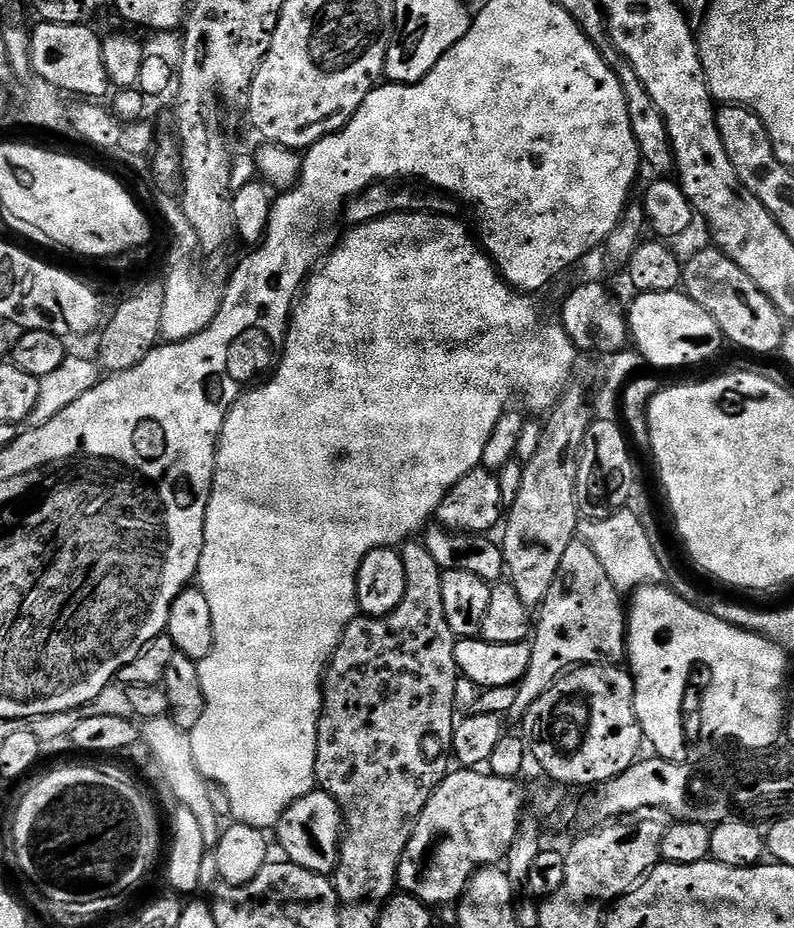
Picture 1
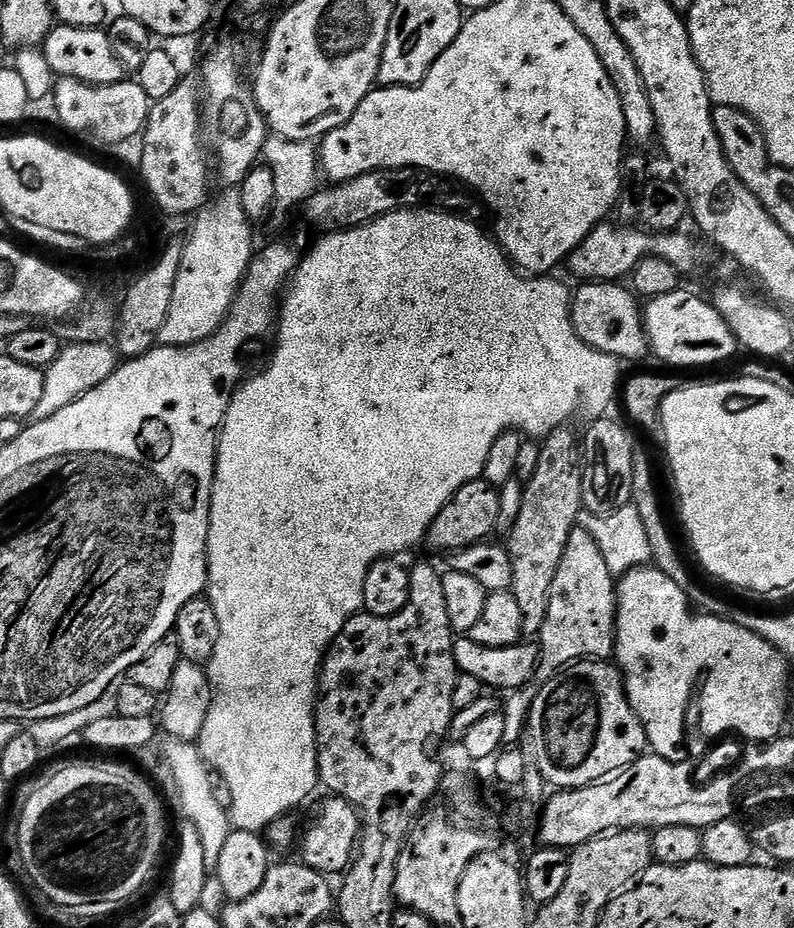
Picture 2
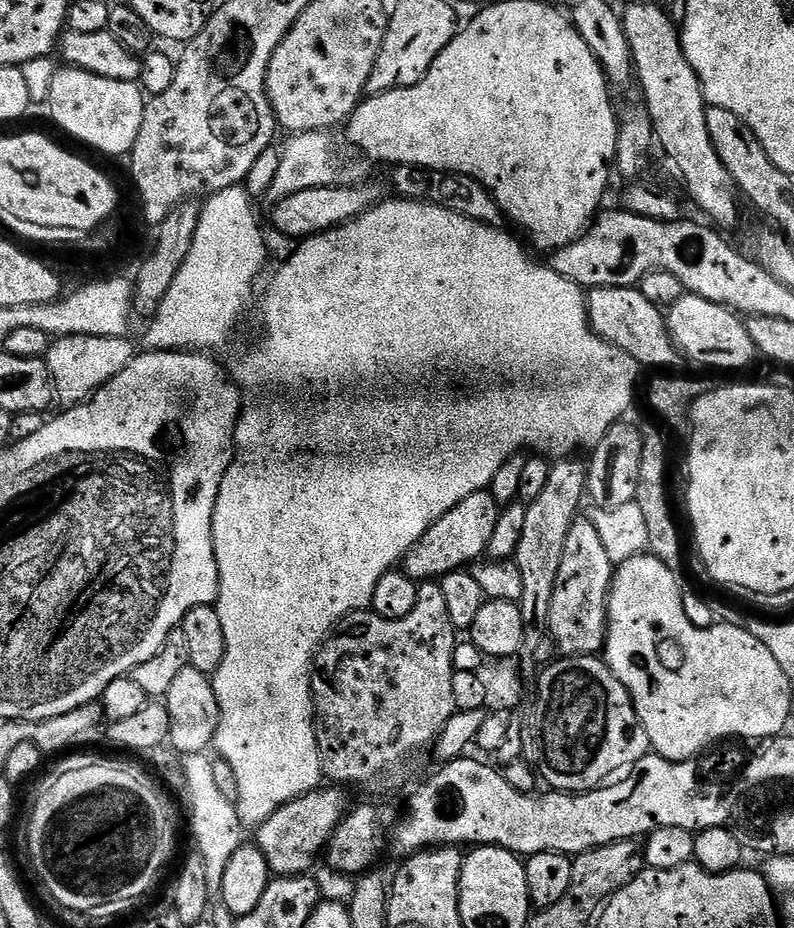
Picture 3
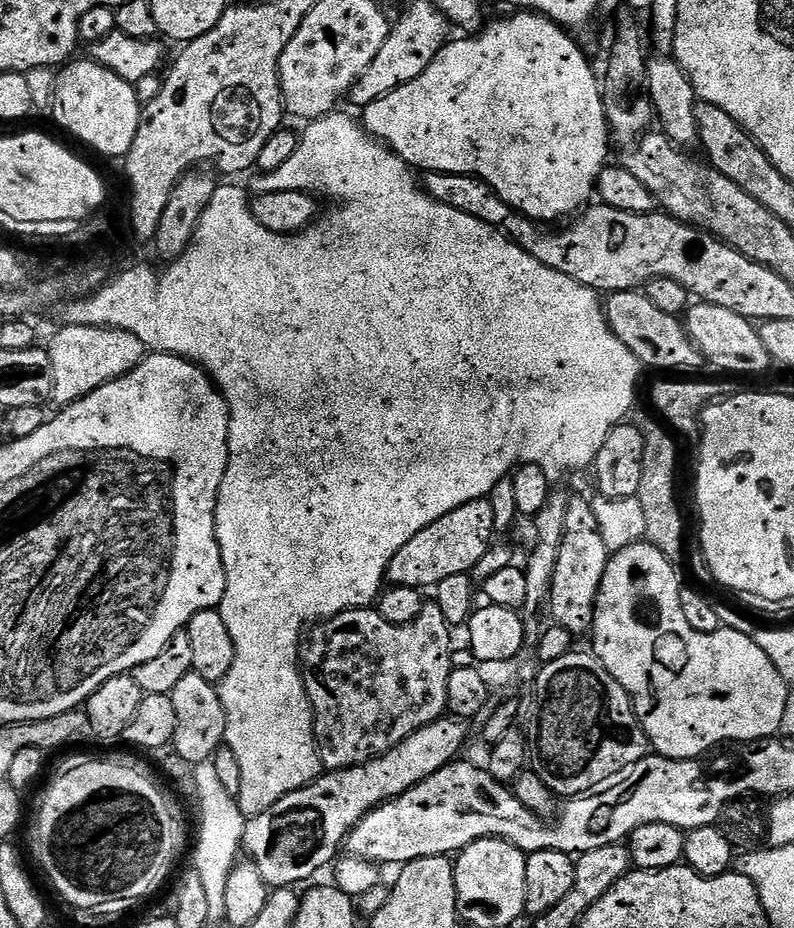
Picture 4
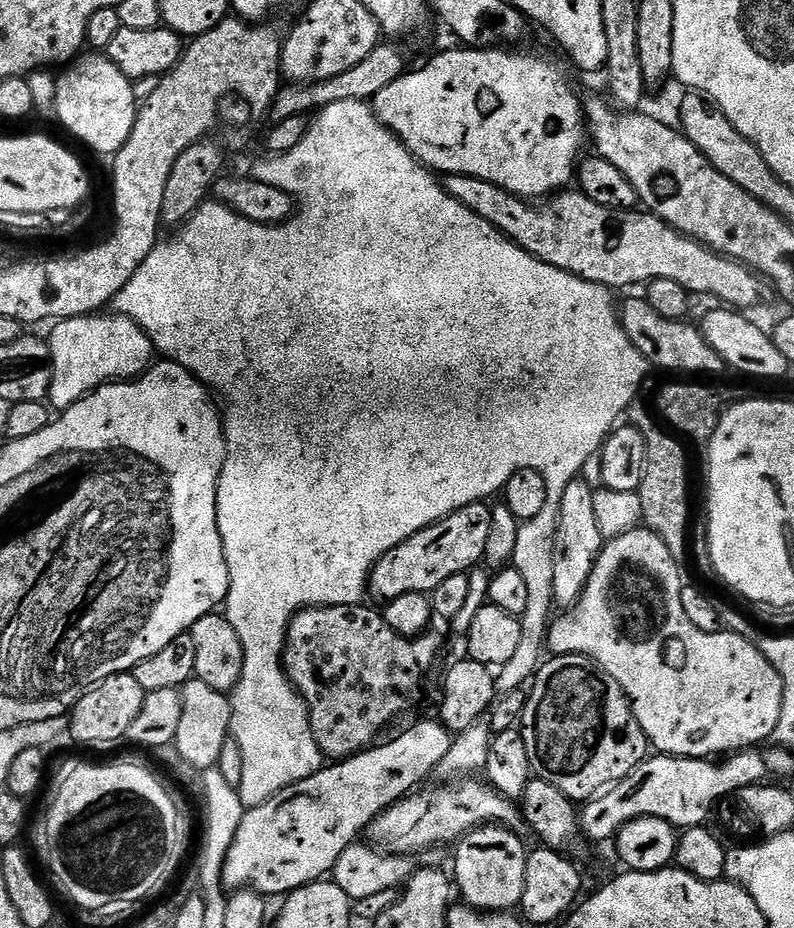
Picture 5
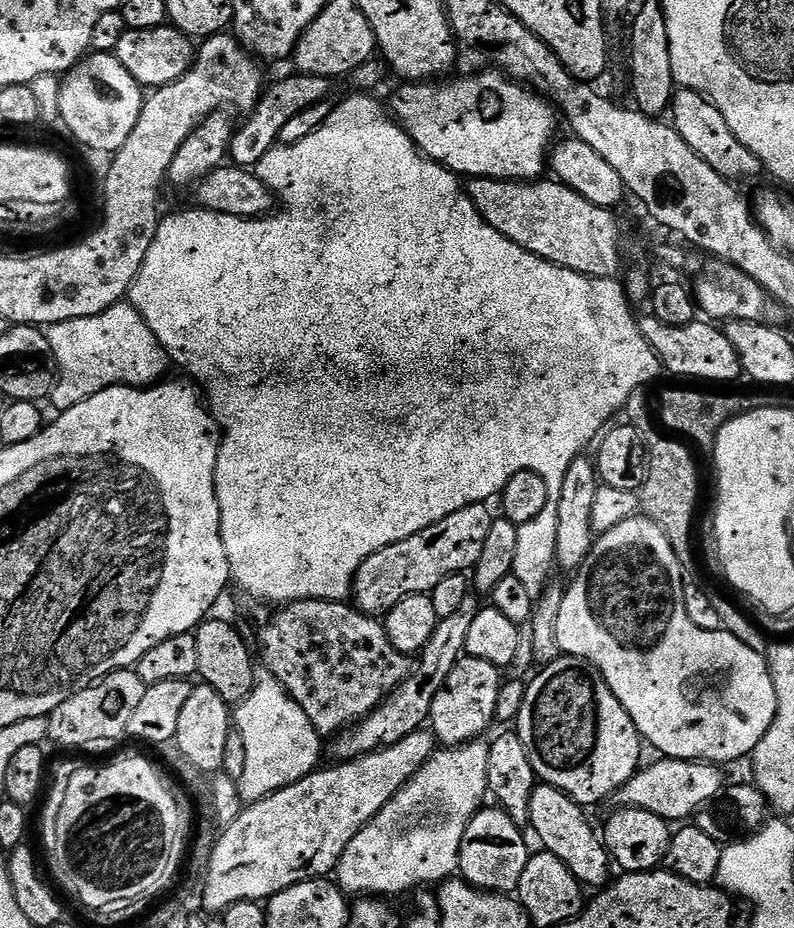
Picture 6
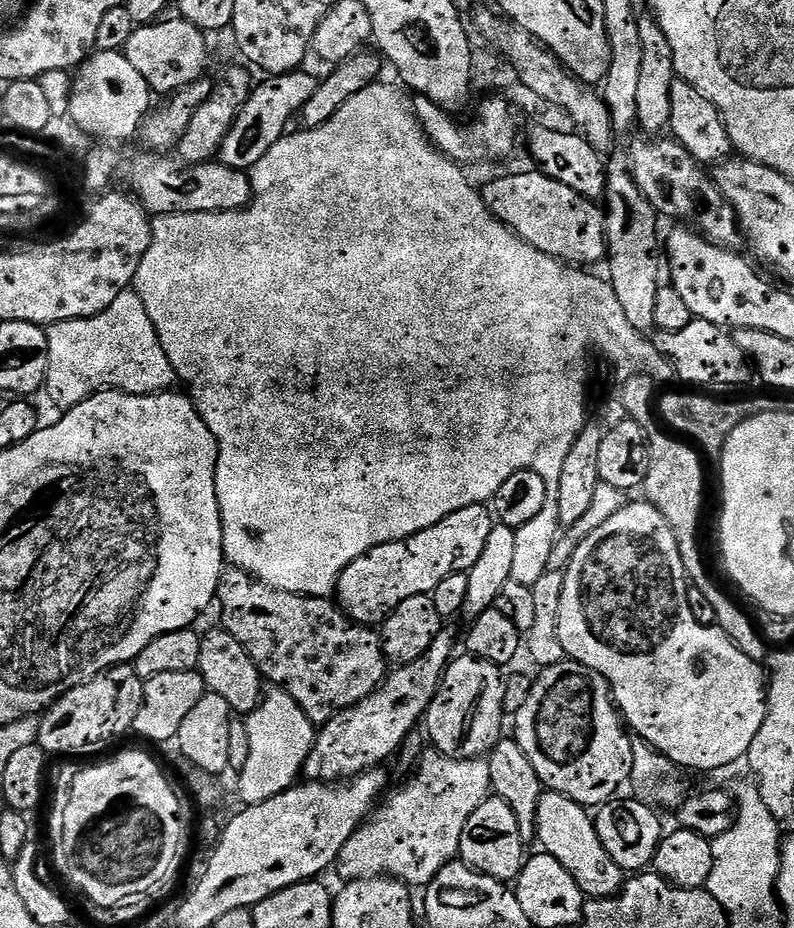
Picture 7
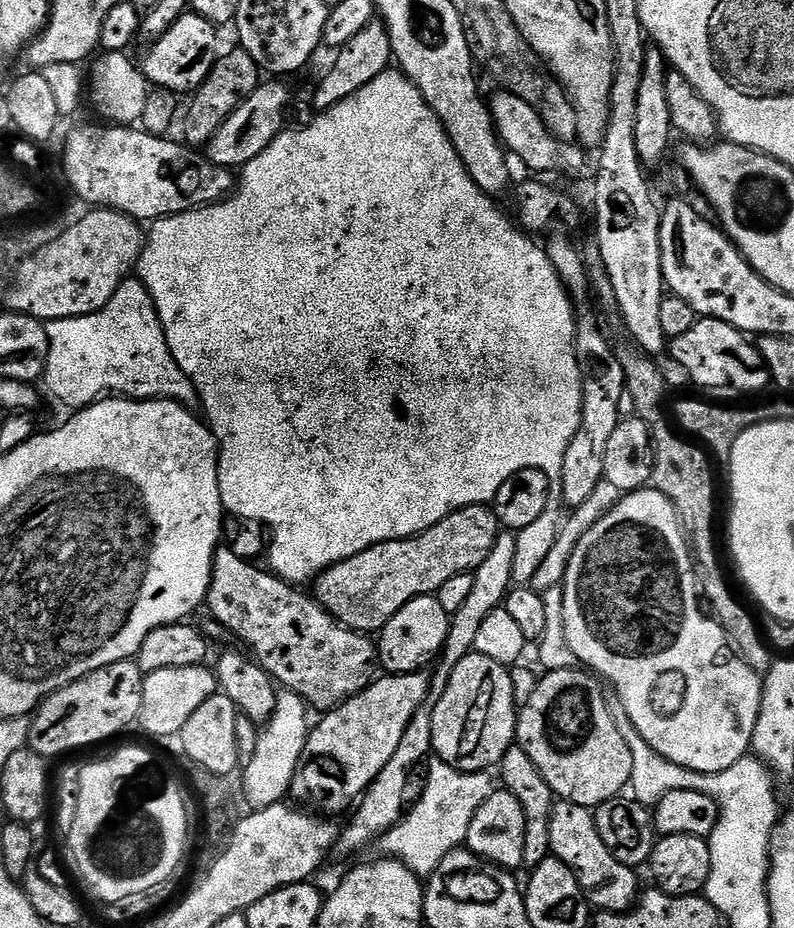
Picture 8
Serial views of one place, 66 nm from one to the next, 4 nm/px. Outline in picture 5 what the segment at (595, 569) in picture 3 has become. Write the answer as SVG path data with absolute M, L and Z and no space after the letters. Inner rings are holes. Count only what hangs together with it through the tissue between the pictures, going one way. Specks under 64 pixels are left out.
M578 478L566 486L558 510L556 541L554 542L554 604L557 609L570 610L580 601L582 590L594 570L594 562L604 548L606 539L598 528L595 508L595 491L584 478Z

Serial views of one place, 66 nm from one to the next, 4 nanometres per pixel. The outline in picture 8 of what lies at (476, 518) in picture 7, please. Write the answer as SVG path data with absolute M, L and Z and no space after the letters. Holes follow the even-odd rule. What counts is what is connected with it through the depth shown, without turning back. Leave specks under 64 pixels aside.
M475 504L459 508L457 512L452 512L442 522L430 526L430 530L421 532L418 536L410 536L407 540L387 540L381 544L376 544L372 548L362 550L350 558L346 558L337 564L331 564L325 568L314 581L314 598L324 607L330 615L339 622L345 624L347 628L353 628L355 632L365 634L379 633L381 628L410 602L419 596L430 596L440 591L454 574L472 572L490 554L490 550L496 537L500 535L502 529L496 522L496 514L491 507Z

